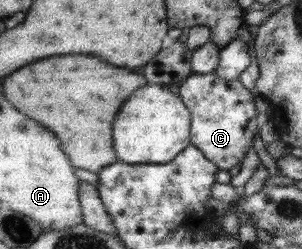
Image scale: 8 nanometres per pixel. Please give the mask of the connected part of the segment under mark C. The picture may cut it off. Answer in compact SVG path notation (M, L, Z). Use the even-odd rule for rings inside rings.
M216 72L205 74L192 74L181 83L180 93L185 105L192 111L192 145L198 147L206 158L213 161L219 169L229 171L246 158L246 154L252 147L254 135L257 133L258 121L256 117L256 97L250 89L246 89L239 79L220 79Z

